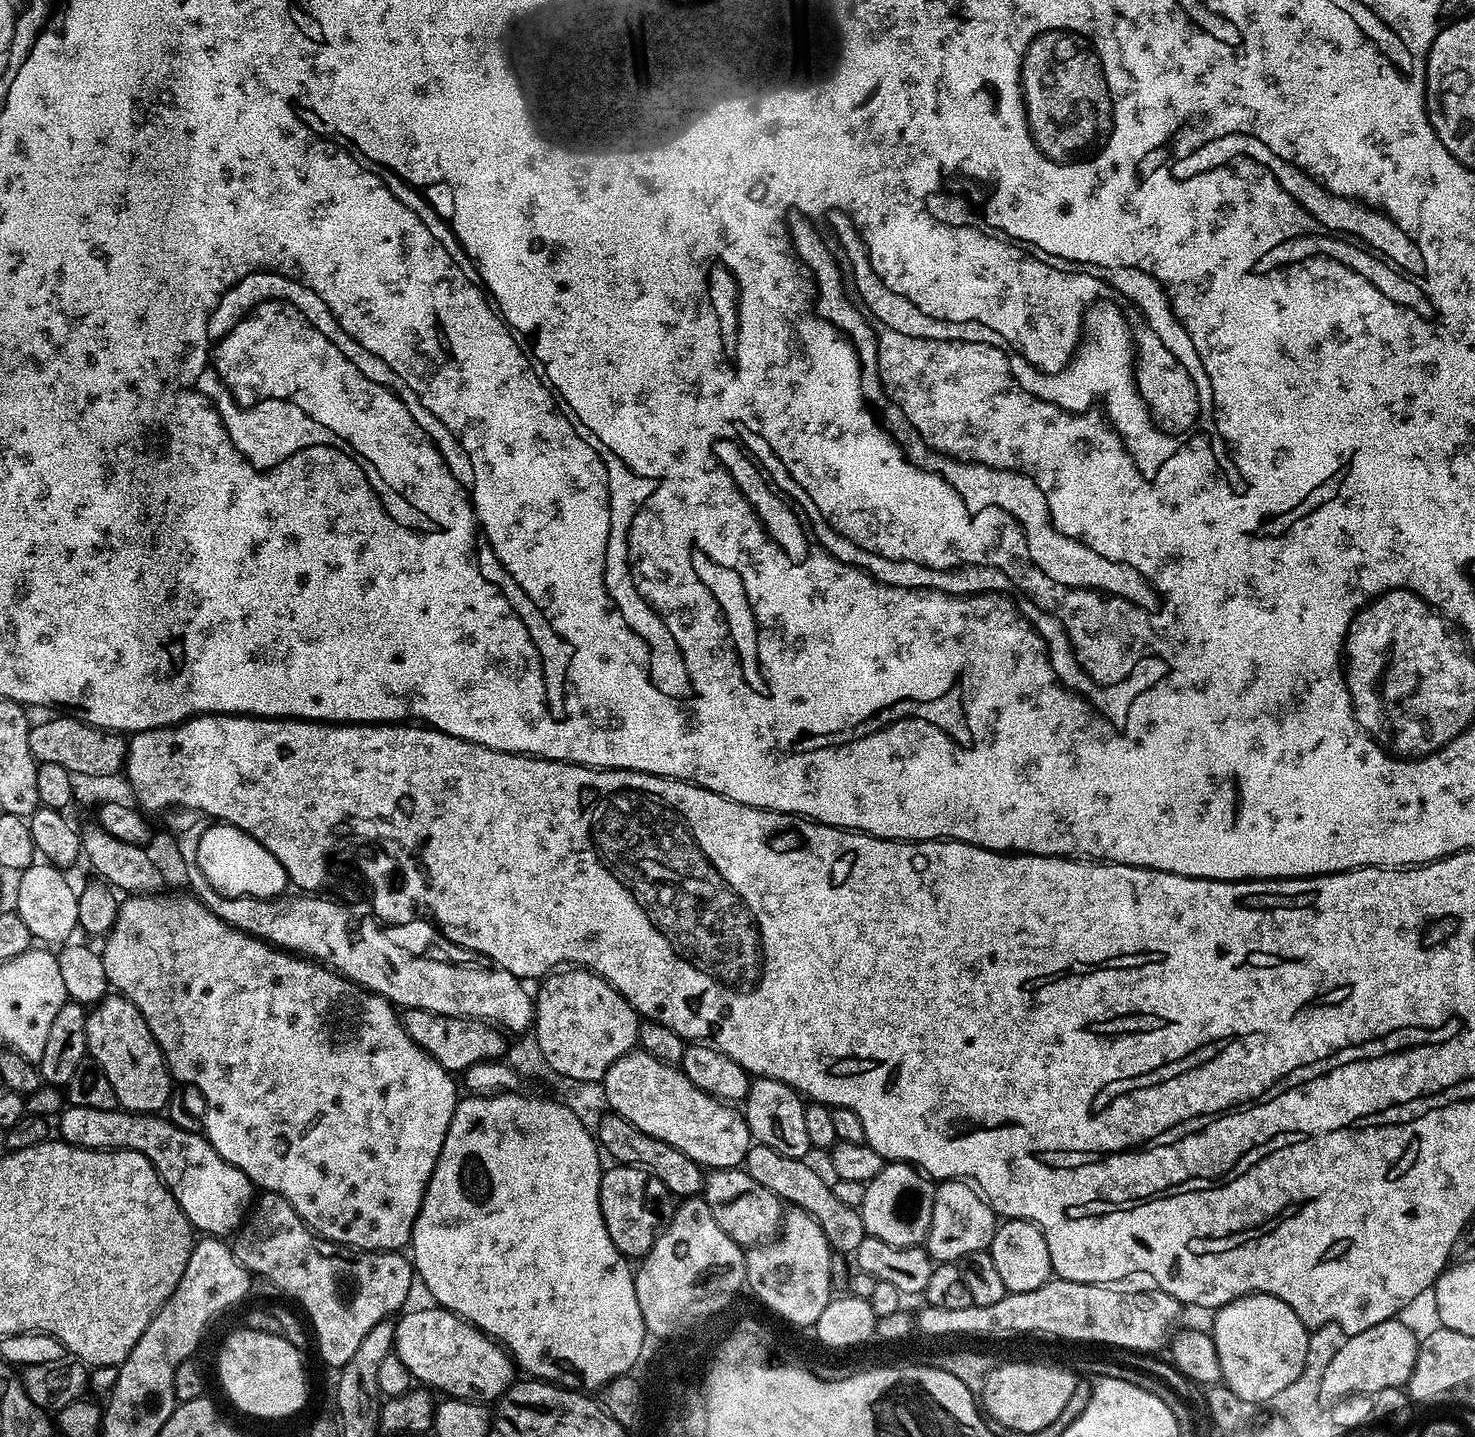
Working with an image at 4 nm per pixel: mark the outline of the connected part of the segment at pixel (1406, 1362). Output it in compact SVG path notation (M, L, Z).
M1400 1318L1377 1320L1374 1326L1362 1328L1358 1334L1348 1337L1348 1341L1343 1343L1334 1358L1327 1363L1322 1375L1321 1400L1325 1405L1331 1406L1335 1400L1341 1400L1355 1392L1375 1394L1387 1387L1404 1388L1411 1378L1419 1349L1418 1336Z

